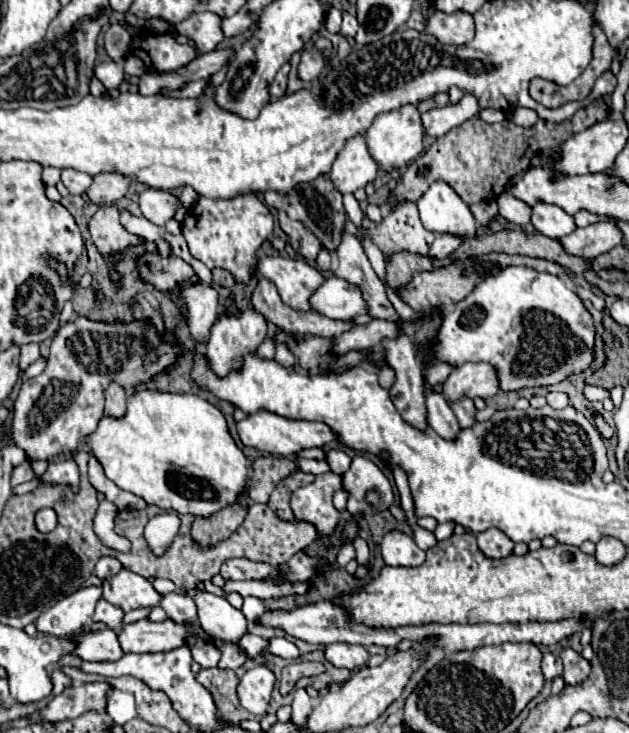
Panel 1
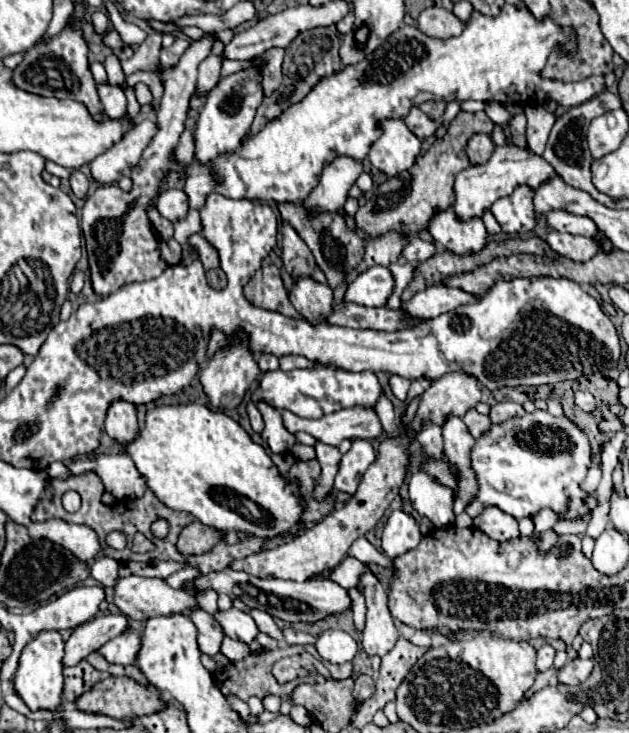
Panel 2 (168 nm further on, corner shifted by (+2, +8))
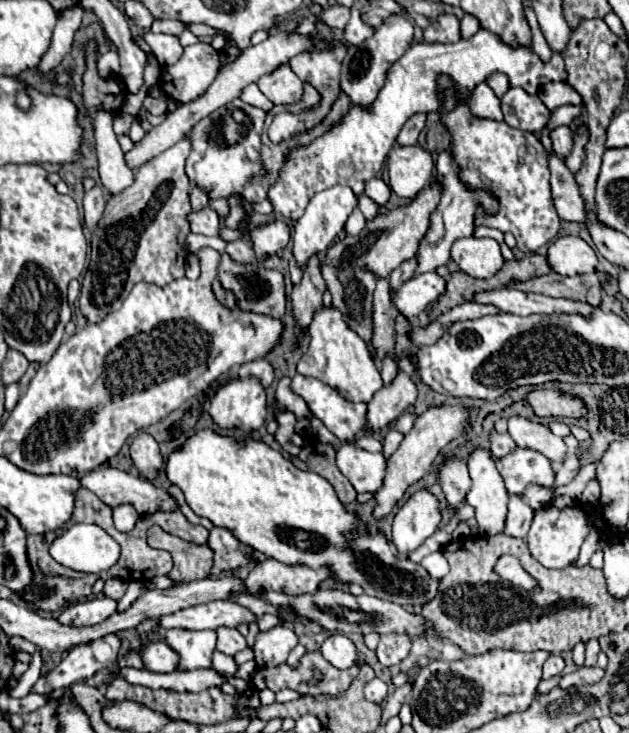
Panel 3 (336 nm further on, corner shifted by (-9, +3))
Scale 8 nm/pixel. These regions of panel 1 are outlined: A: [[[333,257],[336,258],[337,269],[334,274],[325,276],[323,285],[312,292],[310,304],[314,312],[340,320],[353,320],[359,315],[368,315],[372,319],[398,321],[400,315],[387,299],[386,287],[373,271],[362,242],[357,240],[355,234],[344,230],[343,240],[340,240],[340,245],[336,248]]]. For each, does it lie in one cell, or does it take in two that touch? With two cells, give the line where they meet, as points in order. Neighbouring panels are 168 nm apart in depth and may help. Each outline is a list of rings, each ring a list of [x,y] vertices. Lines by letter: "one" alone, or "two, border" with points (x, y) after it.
A: two, border (332, 274), (353, 282), (358, 287), (367, 305), (367, 314)

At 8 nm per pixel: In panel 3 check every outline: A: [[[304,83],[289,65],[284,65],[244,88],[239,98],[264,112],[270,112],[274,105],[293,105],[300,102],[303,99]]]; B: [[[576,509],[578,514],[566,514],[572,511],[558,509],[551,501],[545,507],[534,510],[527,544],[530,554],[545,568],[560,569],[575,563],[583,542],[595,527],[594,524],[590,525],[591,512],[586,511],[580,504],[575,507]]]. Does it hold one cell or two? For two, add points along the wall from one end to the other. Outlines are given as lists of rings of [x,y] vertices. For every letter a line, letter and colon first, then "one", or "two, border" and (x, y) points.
A: two, border (257, 83), (257, 87), (275, 104)
B: one

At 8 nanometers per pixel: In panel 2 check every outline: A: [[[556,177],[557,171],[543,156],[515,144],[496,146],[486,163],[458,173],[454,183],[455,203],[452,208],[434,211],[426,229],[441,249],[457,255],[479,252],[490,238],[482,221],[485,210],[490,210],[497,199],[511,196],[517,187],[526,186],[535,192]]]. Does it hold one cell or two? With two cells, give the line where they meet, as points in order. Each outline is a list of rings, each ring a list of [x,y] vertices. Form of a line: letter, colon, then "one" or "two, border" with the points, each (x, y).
A: two, border (451, 208), (462, 218), (470, 216), (481, 217)

